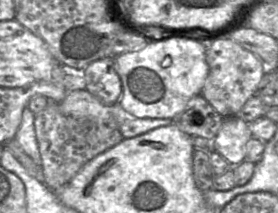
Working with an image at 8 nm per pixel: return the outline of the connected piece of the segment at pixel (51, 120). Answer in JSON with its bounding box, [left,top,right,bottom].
[34,101,124,191]

